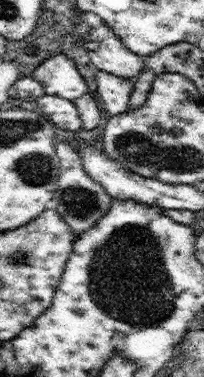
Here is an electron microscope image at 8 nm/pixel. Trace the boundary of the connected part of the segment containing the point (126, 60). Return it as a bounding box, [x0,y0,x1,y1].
[85,23,143,81]

